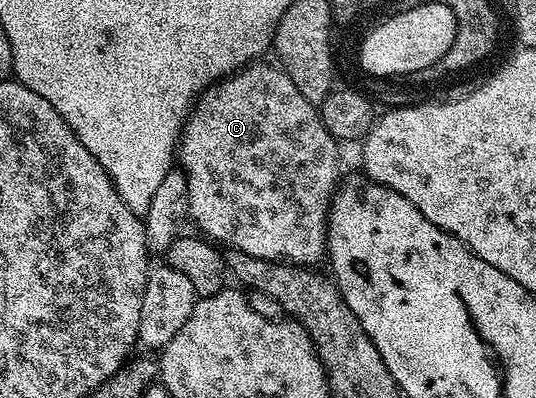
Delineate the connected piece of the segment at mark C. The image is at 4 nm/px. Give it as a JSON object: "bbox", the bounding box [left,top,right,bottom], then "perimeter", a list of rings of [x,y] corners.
{"bbox":[178,63,342,267],"perimeter":[[[249,63],[243,69],[238,69],[230,76],[223,77],[222,80],[209,85],[196,98],[196,103],[191,113],[188,114],[187,121],[184,122],[184,129],[180,133],[178,142],[178,165],[184,170],[184,178],[188,184],[188,217],[201,229],[197,230],[217,246],[229,245],[227,247],[229,250],[267,261],[278,261],[301,267],[316,267],[319,266],[319,261],[323,262],[326,257],[328,211],[332,208],[332,198],[335,197],[342,181],[340,153],[336,150],[338,142],[330,135],[330,131],[326,131],[317,106],[311,105],[302,95],[302,91],[294,87],[294,79],[290,79],[290,75],[286,75],[284,70],[275,64],[272,64],[273,66],[260,64],[264,63]]]}

